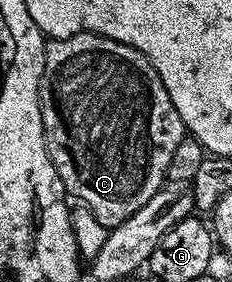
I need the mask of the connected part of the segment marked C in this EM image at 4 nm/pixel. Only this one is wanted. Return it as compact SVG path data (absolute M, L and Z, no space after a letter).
M88 33L72 35L66 39L49 39L45 44L45 64L39 85L39 101L41 102L41 116L45 130L45 144L66 192L72 198L74 195L79 202L86 203L90 213L105 226L105 229L118 227L123 221L127 221L127 217L131 217L136 211L143 209L143 205L147 205L147 201L151 201L151 197L155 197L155 193L166 186L171 157L175 154L179 141L187 138L185 123L179 117L159 73L155 73L155 69L147 61L147 57L143 57L143 53L135 50L130 43L120 43L102 35Z

